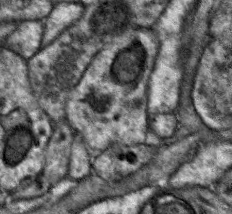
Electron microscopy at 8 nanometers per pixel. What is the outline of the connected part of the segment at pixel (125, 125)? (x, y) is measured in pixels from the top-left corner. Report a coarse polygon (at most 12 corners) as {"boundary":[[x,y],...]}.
{"boundary":[[135,28],[93,58],[65,120],[95,154],[146,142],[159,50]]}

